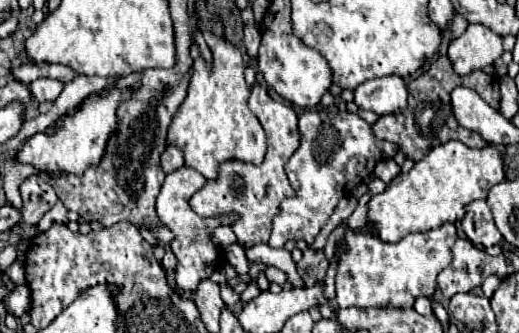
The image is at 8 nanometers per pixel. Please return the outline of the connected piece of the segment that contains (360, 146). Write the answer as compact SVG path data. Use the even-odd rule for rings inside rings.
M321 109L305 111L299 117L299 131L301 145L285 163L287 177L297 191L297 197L285 199L281 203L281 211L273 221L273 233L269 239L271 247L283 247L289 239L305 239L307 243L313 243L333 215L333 209L337 207L339 199L345 197L351 187L363 183L363 179L373 173L375 163L391 159L399 151L395 143L377 139L371 131L371 125L357 113L349 111L337 113L333 117L329 117L327 111ZM325 121L333 127L335 133L321 133Z

